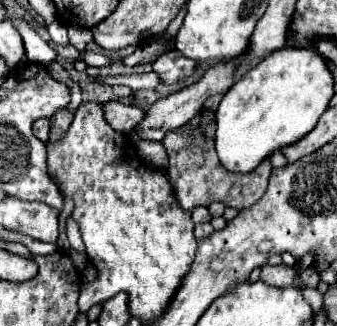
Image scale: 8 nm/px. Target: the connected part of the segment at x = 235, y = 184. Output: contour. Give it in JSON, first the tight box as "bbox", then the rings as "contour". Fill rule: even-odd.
{"bbox":[162,108,272,210],"contour":[[[202,108],[194,116],[194,120],[190,120],[186,126],[178,130],[170,130],[170,134],[166,134],[166,138],[162,140],[168,152],[168,178],[174,186],[174,196],[184,210],[192,210],[194,206],[208,206],[218,200],[224,202],[226,206],[234,206],[240,210],[250,208],[252,204],[258,202],[258,198],[264,194],[268,186],[268,178],[272,172],[270,158],[264,158],[258,170],[252,170],[250,174],[228,172],[216,156],[214,128],[216,128],[214,110]],[[190,128],[192,128],[192,140],[190,140]]]}

